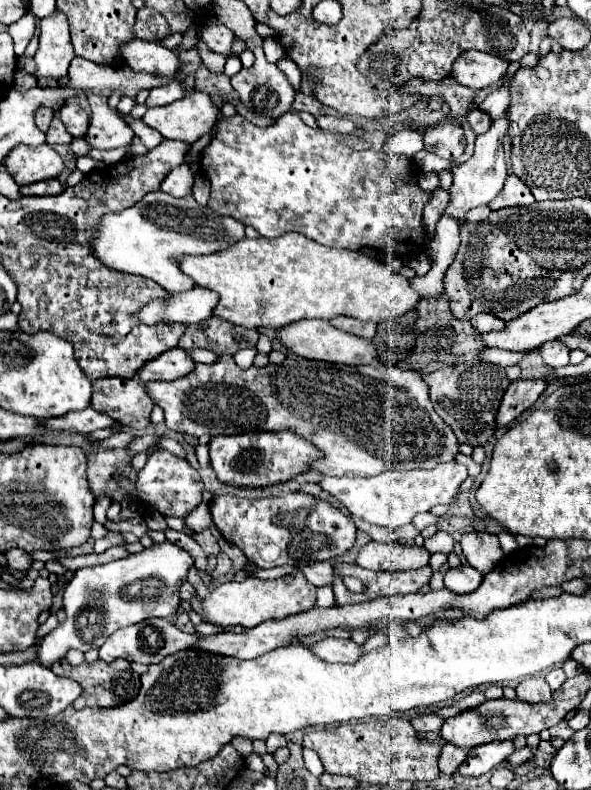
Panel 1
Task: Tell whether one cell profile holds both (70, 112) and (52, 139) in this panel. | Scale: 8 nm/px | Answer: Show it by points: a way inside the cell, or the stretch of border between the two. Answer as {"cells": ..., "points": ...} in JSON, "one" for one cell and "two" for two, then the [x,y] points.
{"cells":"two","points":[[57,113],[58,116],[61,118],[61,121],[63,121],[63,125],[65,125],[65,127],[67,128],[67,131],[74,138]]}

